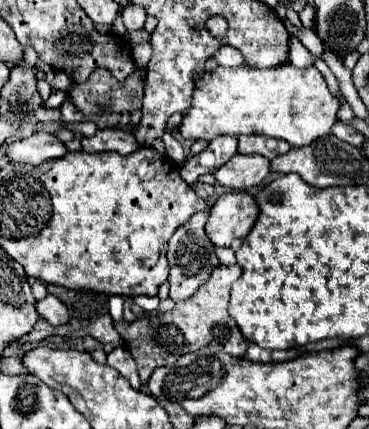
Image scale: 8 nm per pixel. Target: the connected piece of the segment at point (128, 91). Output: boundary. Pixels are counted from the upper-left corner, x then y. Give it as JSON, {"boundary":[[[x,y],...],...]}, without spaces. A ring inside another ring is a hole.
{"boundary":[[[135,65],[135,71],[125,79],[117,81],[107,69],[97,69],[89,81],[71,87],[73,103],[85,113],[95,115],[99,109],[113,109],[113,113],[141,109],[145,83],[145,67]]]}

